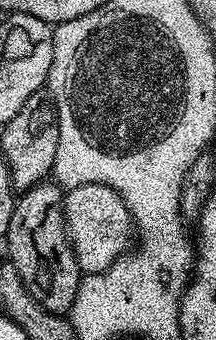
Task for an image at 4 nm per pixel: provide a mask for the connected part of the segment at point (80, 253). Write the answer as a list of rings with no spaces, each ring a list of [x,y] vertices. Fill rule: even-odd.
[[[103,184],[74,186],[64,191],[63,205],[65,207],[65,227],[69,233],[69,242],[73,246],[77,263],[81,265],[82,275],[98,274],[107,268],[111,268],[111,264],[115,264],[115,260],[130,249],[135,238],[135,220],[130,216],[125,201],[111,188],[107,188]]]

